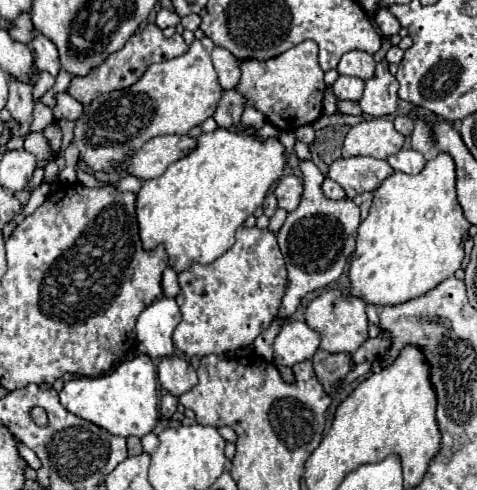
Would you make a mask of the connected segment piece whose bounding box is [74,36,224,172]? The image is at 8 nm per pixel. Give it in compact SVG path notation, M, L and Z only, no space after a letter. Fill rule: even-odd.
M210 38L194 40L184 56L152 64L130 88L100 94L94 102L84 106L84 114L76 120L74 128L80 158L92 170L112 172L114 164L122 162L150 138L160 134L188 134L190 128L210 118L224 92L212 66L212 50L214 44Z

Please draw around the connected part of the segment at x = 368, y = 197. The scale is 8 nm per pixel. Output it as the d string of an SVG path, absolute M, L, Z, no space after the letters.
M364 192L364 194L358 194L356 198L354 198L354 202L360 206L360 210L362 210L362 220L368 216L368 212L370 212L370 206L372 206L372 192Z

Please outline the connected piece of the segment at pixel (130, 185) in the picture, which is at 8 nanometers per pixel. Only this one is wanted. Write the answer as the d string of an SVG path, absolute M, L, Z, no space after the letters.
M124 176L120 182L116 182L114 184L116 188L120 188L120 190L128 190L128 192L134 192L134 194L138 194L140 192L140 188L142 188L142 182L138 180L138 178L134 178L134 176Z

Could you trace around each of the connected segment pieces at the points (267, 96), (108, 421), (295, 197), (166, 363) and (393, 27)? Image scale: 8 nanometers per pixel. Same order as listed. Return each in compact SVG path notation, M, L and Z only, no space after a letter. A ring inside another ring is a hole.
M304 40L302 44L286 50L270 60L244 60L240 62L242 78L236 86L246 96L246 104L258 108L276 128L294 130L304 124L312 124L323 112L324 72L318 66L318 44Z
M140 354L96 378L90 378L90 376L72 378L64 382L64 388L60 392L60 402L68 412L108 430L110 434L124 436L124 438L128 436L142 438L144 434L152 432L158 422L156 368L150 356Z
M290 174L290 176L282 176L276 190L274 190L276 198L278 198L278 206L284 208L286 212L292 212L300 206L302 194L304 194L304 184L302 178Z
M176 354L162 358L162 362L158 364L158 378L160 378L160 384L172 396L180 396L188 392L198 382L194 366Z
M380 8L380 10L376 12L376 22L378 22L378 26L380 26L380 30L382 30L384 36L398 34L400 28L402 28L400 22L398 22L398 18L396 18L392 12L388 12L386 8Z

